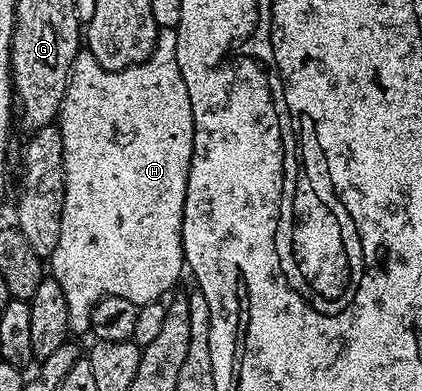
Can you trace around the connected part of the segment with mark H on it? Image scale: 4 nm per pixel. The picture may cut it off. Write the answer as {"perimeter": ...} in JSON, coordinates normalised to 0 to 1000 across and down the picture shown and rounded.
{"perimeter":[[[379,74],[365,130],[329,166],[244,176],[218,136],[180,138],[137,302],[152,409],[152,517],[147,591],[118,660],[118,706],[156,752],[164,844],[206,854],[211,798],[242,760],[289,754],[289,765],[308,765],[308,775],[327,783],[396,762],[427,696],[438,696],[427,593],[455,404],[460,294],[441,212],[431,212],[431,182],[422,182],[419,120],[415,74]]]}

